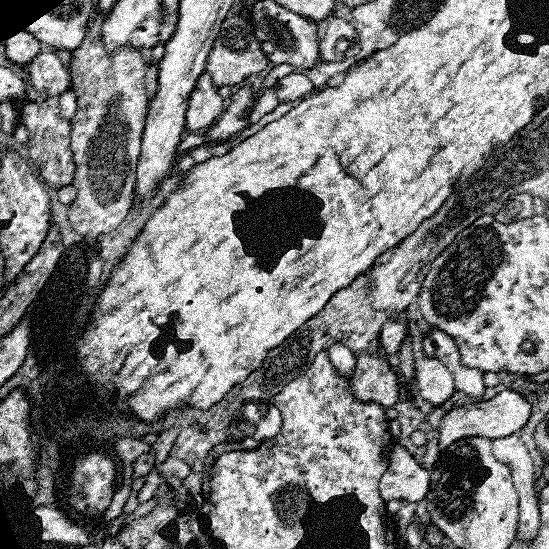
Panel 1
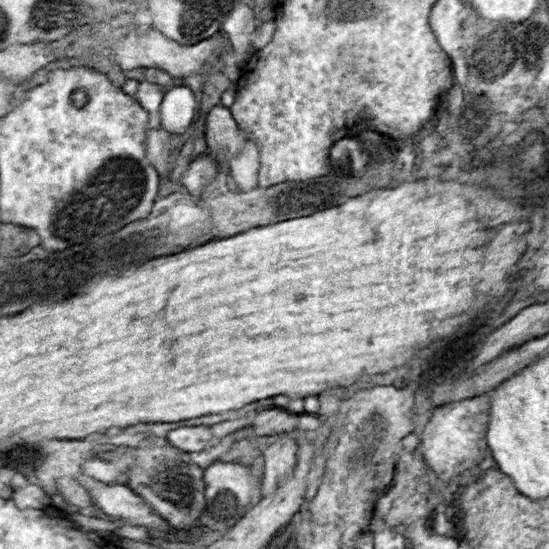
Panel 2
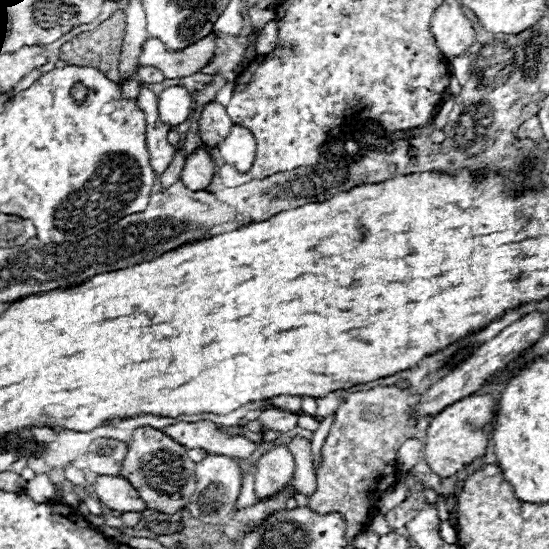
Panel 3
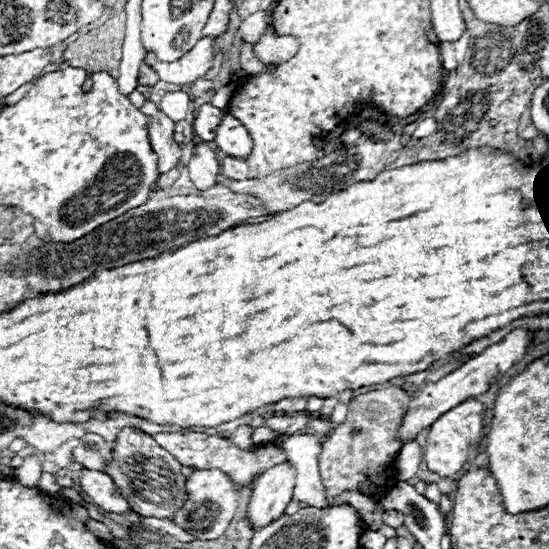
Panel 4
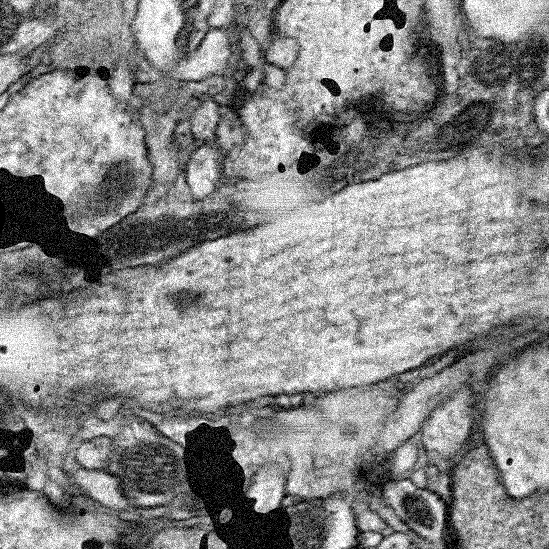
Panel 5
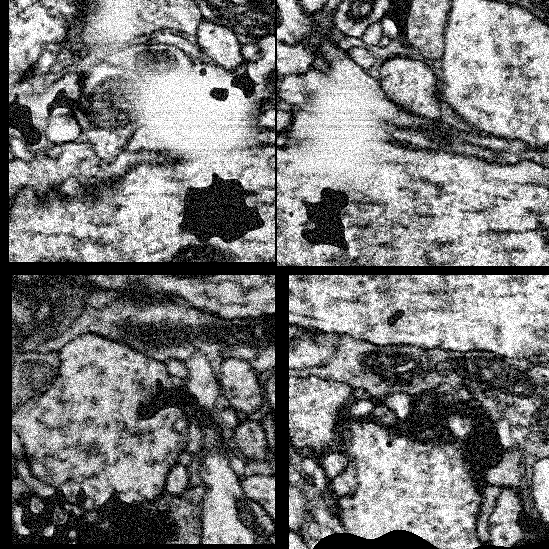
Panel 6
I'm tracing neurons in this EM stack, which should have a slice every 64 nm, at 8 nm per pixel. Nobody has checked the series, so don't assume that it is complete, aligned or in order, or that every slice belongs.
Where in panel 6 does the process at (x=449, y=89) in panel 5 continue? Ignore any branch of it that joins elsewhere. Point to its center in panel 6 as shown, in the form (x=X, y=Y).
(x=503, y=432)

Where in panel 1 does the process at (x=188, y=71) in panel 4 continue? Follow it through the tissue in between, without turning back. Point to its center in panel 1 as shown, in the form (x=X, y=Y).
(x=503, y=414)

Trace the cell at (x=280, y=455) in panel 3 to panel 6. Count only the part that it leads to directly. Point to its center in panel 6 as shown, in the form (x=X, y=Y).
(x=215, y=40)

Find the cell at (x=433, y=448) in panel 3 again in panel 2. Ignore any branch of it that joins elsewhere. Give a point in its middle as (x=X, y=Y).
(x=455, y=443)

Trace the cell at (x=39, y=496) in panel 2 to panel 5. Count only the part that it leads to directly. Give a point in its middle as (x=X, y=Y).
(x=36, y=482)

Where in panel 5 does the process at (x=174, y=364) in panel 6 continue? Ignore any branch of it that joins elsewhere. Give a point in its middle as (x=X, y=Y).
(x=160, y=190)

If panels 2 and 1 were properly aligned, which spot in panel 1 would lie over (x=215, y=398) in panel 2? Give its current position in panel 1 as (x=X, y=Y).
(x=284, y=129)

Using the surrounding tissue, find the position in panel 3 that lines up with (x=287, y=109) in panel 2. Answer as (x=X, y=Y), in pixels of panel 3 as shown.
(x=284, y=106)

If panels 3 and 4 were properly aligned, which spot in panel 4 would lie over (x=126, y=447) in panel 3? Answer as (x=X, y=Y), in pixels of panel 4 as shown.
(x=118, y=449)

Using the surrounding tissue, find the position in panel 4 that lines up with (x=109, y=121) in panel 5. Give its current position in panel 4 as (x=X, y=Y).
(x=113, y=119)

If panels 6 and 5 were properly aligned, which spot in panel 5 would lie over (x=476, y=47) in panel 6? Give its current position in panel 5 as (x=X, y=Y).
(x=519, y=442)

